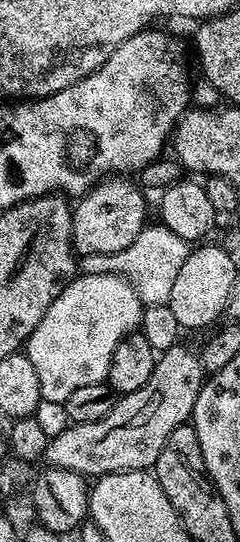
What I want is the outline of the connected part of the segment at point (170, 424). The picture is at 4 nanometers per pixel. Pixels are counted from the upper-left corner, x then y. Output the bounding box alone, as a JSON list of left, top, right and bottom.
[45,343,207,479]

